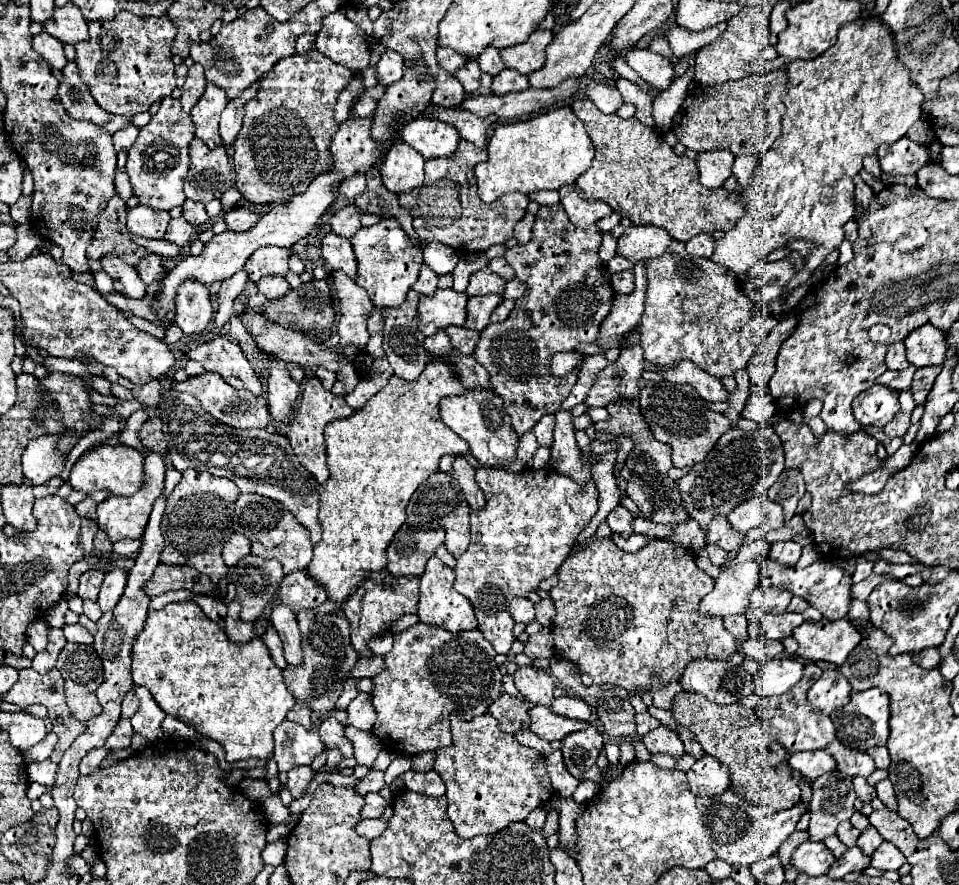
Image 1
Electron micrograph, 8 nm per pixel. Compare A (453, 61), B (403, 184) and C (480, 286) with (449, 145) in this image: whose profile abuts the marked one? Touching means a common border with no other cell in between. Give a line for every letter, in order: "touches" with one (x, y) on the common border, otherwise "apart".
A: apart
B: touches (413, 149)
C: apart

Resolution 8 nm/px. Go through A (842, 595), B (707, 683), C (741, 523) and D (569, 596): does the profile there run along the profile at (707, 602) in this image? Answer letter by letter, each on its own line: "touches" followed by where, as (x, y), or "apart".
A: touches (759, 570)
B: apart
C: apart
D: touches (701, 600)

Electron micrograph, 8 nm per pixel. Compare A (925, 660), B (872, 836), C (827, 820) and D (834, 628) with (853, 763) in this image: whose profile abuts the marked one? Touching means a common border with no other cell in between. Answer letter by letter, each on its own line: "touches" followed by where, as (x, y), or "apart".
A: apart
B: apart
C: touches (844, 773)
D: apart

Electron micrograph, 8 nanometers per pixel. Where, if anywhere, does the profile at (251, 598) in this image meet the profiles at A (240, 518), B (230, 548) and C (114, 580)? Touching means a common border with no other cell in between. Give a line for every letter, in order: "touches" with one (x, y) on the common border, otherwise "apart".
A: touches (270, 558)
B: touches (240, 559)
C: apart

